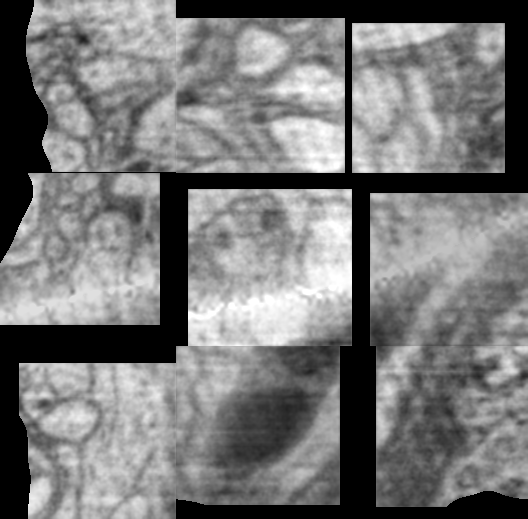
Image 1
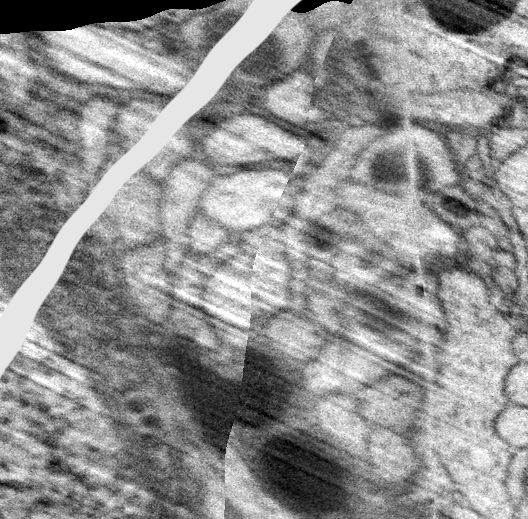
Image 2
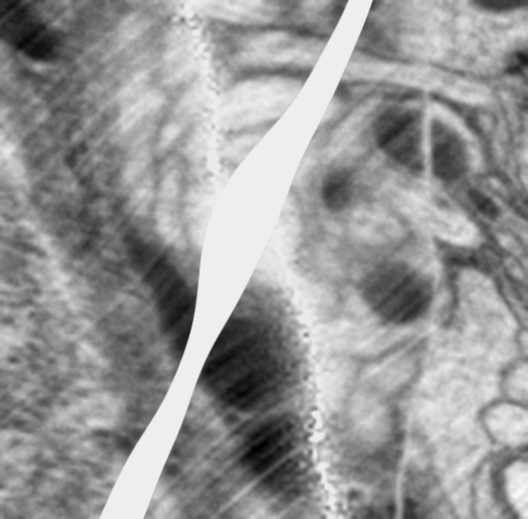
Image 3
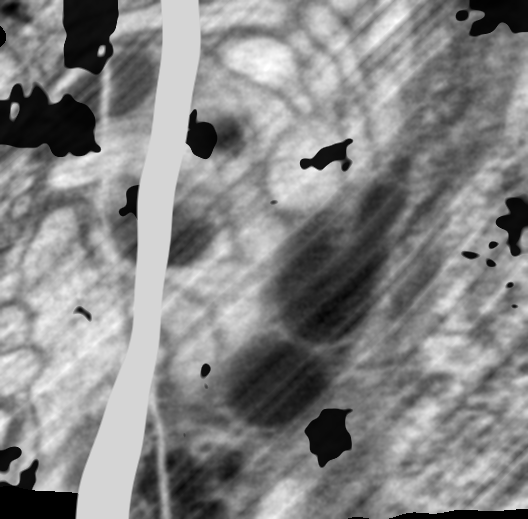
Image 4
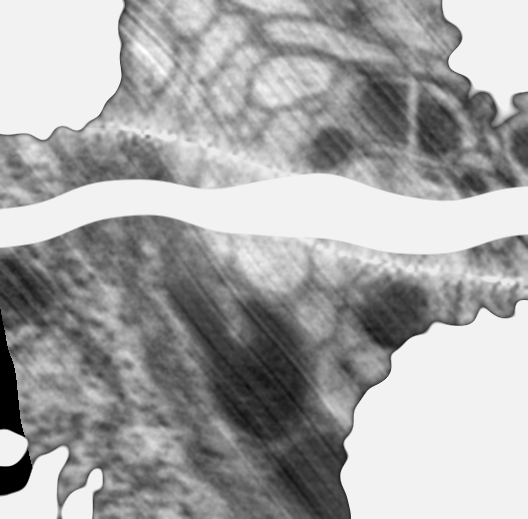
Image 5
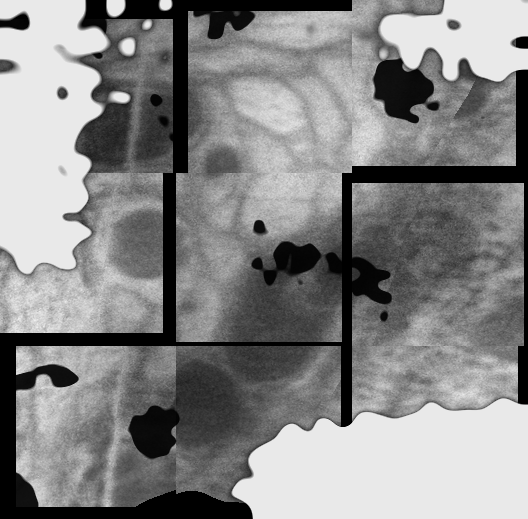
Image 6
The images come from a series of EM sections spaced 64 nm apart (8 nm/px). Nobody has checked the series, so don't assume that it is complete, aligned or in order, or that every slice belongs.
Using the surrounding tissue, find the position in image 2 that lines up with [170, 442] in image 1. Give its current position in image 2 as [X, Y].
[420, 452]

